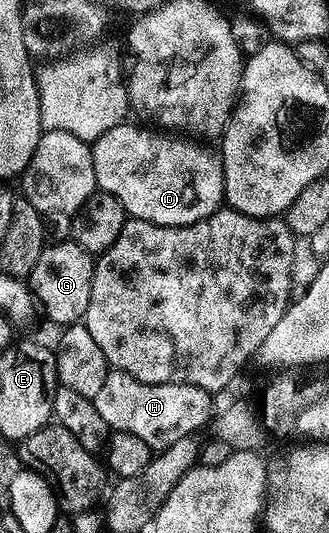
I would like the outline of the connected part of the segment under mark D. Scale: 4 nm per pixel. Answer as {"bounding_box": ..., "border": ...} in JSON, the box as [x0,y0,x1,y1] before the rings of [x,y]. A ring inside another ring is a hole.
{"bounding_box":[90,120,224,226],"border":[[[131,120],[120,123],[119,126],[110,128],[109,131],[101,135],[99,139],[90,143],[91,155],[93,156],[93,172],[95,173],[96,187],[102,193],[117,196],[117,200],[121,200],[121,204],[127,209],[128,215],[132,218],[140,218],[146,222],[152,222],[158,226],[188,226],[202,218],[208,218],[214,210],[220,209],[224,205],[223,196],[223,160],[218,153],[215,154],[211,150],[206,150],[203,146],[198,146],[187,136],[180,136],[175,132],[164,132],[162,129],[154,128],[150,130],[147,126],[134,126]]]}

